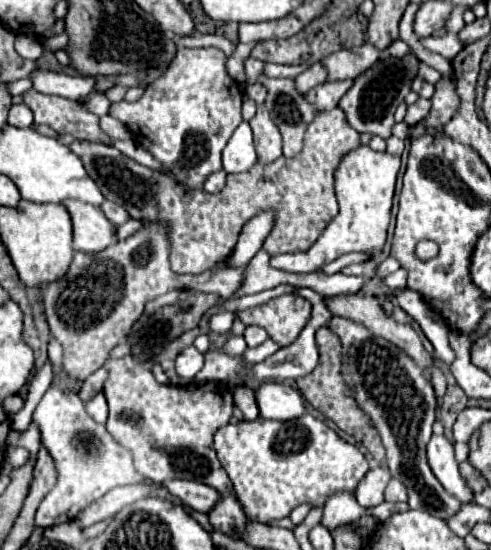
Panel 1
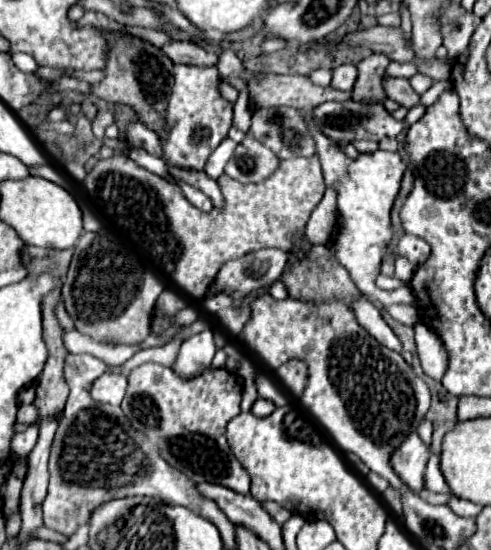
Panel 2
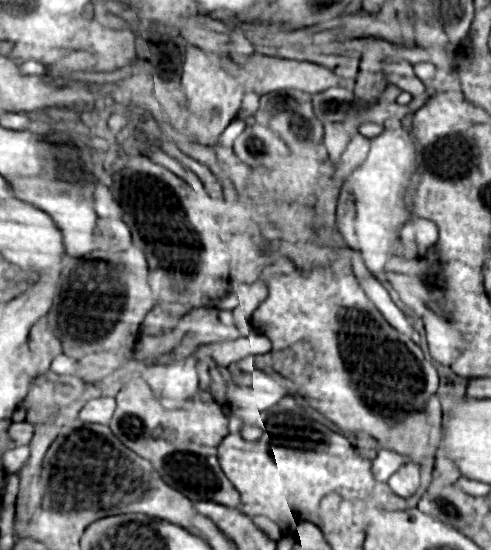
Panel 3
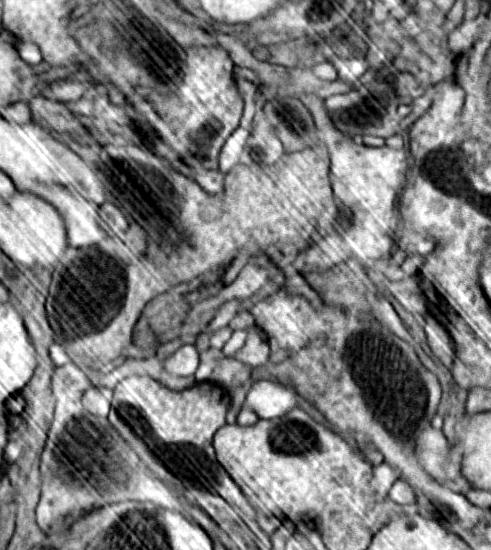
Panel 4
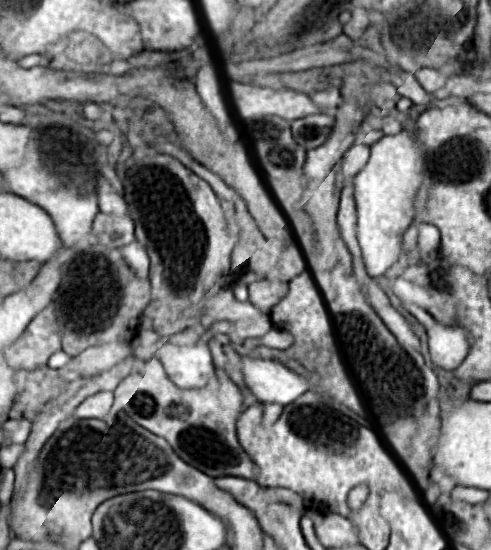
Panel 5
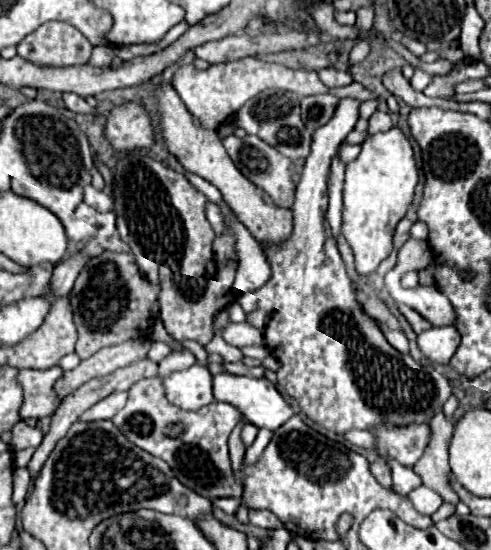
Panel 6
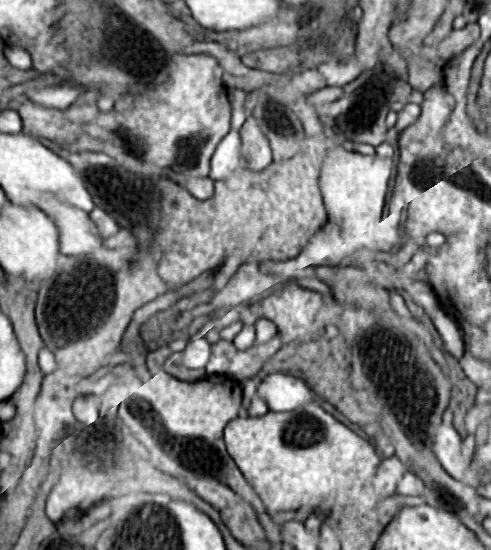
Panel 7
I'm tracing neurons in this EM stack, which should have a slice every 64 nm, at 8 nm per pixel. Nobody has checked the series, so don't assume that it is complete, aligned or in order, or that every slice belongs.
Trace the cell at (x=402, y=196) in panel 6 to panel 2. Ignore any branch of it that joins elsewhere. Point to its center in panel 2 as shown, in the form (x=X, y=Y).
(x=368, y=188)

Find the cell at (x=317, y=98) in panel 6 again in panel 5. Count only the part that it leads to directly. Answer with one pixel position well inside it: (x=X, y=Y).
(x=311, y=132)

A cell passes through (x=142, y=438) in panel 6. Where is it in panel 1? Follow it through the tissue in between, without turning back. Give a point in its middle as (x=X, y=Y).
(x=170, y=429)

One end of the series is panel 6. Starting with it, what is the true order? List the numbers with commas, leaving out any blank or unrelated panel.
6, 5, 3, 2, 4, 7, 1

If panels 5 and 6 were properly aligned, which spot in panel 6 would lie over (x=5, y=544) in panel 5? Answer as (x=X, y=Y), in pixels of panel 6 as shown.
(x=20, y=545)

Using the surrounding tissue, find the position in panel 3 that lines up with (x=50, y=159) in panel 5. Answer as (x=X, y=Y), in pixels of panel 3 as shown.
(x=49, y=164)

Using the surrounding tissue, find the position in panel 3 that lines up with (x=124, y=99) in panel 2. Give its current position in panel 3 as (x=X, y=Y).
(x=138, y=98)

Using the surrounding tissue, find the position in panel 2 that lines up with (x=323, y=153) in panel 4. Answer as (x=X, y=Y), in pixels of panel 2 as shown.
(x=314, y=160)

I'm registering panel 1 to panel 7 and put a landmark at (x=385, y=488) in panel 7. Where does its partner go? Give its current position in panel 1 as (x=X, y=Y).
(x=375, y=495)

